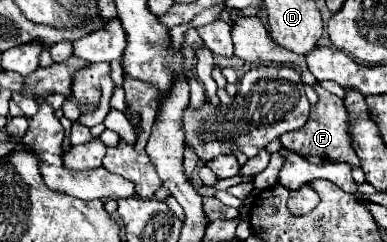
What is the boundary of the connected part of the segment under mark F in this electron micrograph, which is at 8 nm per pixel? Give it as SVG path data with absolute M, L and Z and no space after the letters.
M314 84L314 90L318 94L318 102L310 110L308 122L300 130L292 130L280 138L286 150L292 150L294 154L300 154L302 158L308 158L310 162L348 162L348 164L358 164L358 156L354 148L350 148L350 136L346 128L346 108L344 102L326 92L320 84Z

